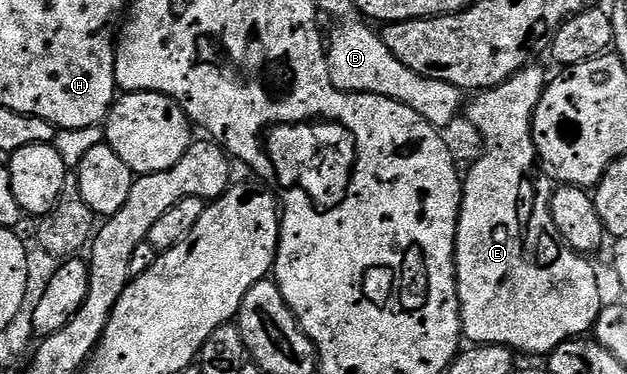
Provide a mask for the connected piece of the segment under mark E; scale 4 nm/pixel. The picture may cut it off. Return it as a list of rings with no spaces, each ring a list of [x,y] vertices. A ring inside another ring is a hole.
[[[533,64],[520,73],[515,74],[510,80],[506,80],[500,86],[492,90],[477,93],[476,98],[467,103],[466,117],[478,130],[483,142],[483,154],[476,162],[471,163],[472,170],[462,182],[462,197],[460,199],[460,223],[456,229],[456,287],[460,297],[460,325],[462,334],[469,343],[483,344],[485,346],[506,346],[513,352],[521,350],[524,354],[541,354],[547,356],[552,353],[558,344],[569,342],[572,338],[587,335],[593,329],[602,309],[600,302],[600,282],[596,279],[596,270],[587,262],[589,260],[583,253],[576,253],[564,241],[555,226],[554,217],[551,216],[551,200],[554,186],[547,177],[539,173],[532,174],[532,165],[537,165],[536,149],[532,143],[532,113],[538,108],[538,100],[544,95],[546,77],[539,70],[539,65]]]

